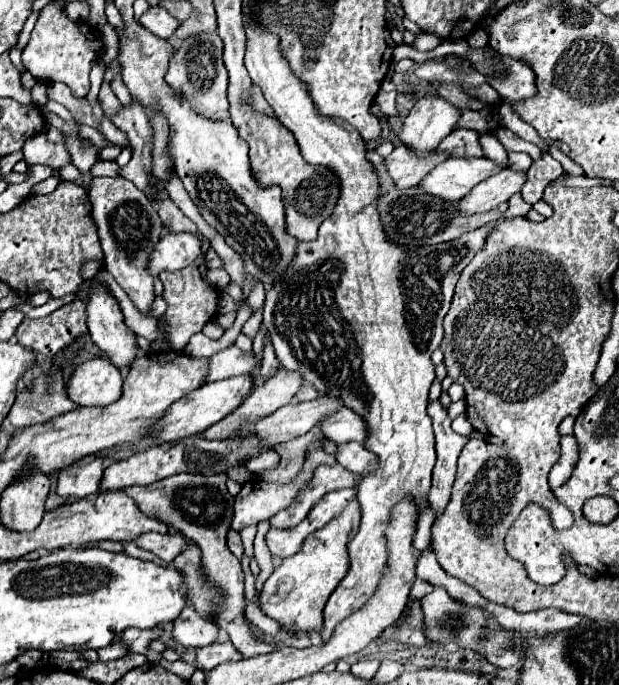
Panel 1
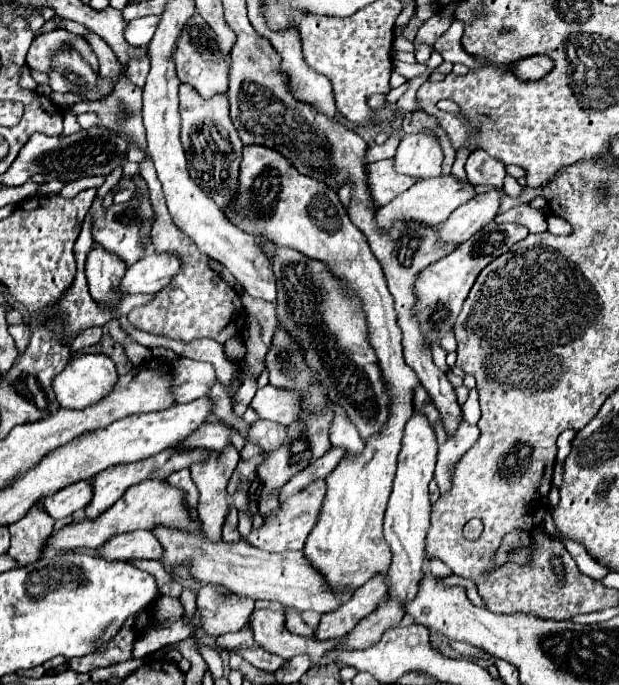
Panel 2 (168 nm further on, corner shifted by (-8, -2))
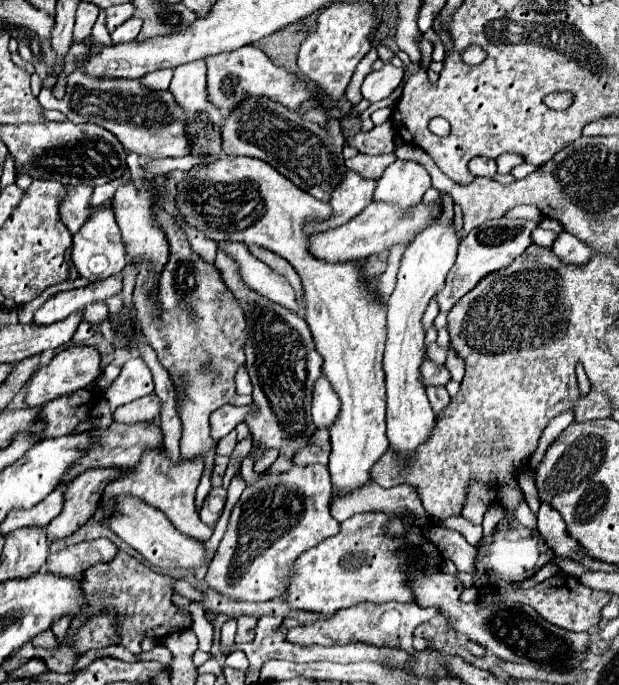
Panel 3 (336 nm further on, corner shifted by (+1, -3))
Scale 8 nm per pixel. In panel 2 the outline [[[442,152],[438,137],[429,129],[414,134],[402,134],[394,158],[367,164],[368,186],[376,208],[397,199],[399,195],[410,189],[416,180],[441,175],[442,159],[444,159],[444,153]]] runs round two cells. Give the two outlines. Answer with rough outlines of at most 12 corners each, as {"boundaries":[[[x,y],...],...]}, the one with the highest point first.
{"boundaries":[[[424,129],[402,134],[398,173],[419,179],[442,174],[440,141]],[[395,159],[367,164],[376,208],[410,189],[416,177],[398,173]]]}

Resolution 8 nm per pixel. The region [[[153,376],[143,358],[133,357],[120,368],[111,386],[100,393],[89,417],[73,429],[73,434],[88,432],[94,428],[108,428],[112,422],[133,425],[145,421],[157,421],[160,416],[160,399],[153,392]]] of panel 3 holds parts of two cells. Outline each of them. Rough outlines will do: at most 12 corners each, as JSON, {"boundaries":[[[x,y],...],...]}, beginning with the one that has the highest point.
{"boundaries":[[[143,358],[120,368],[73,434],[108,428],[118,406],[153,393]],[[155,392],[118,406],[112,422],[133,425],[157,421]]]}

